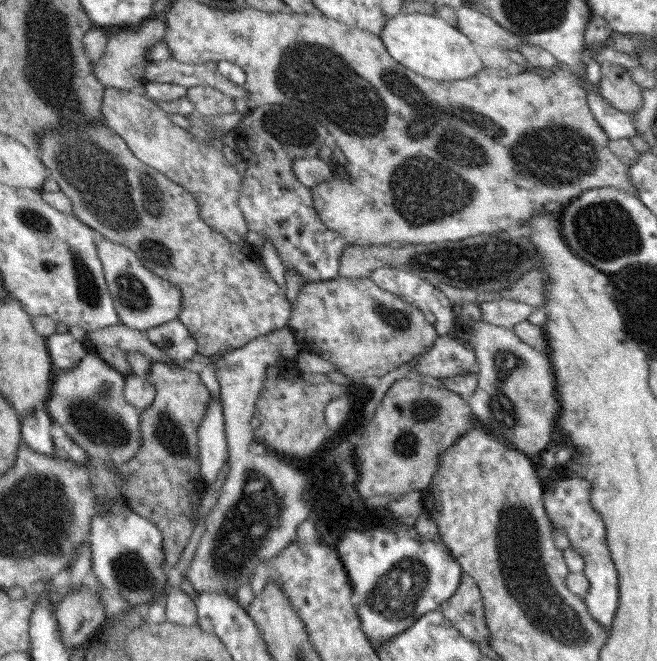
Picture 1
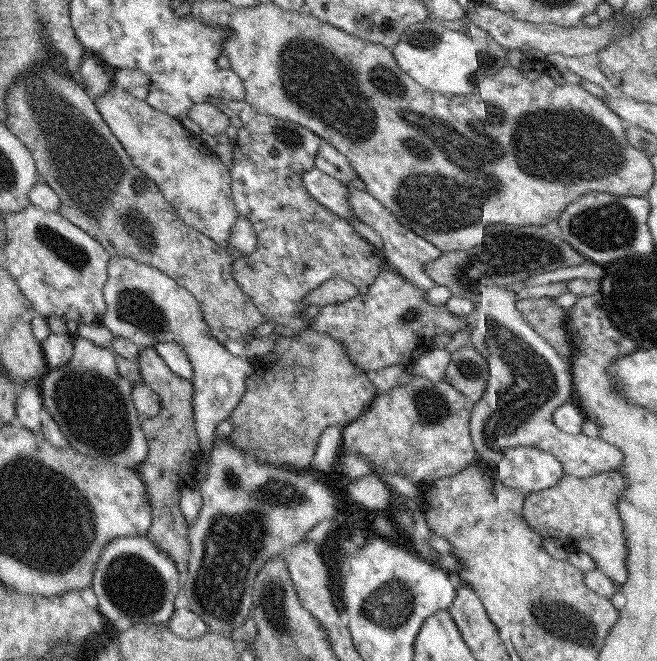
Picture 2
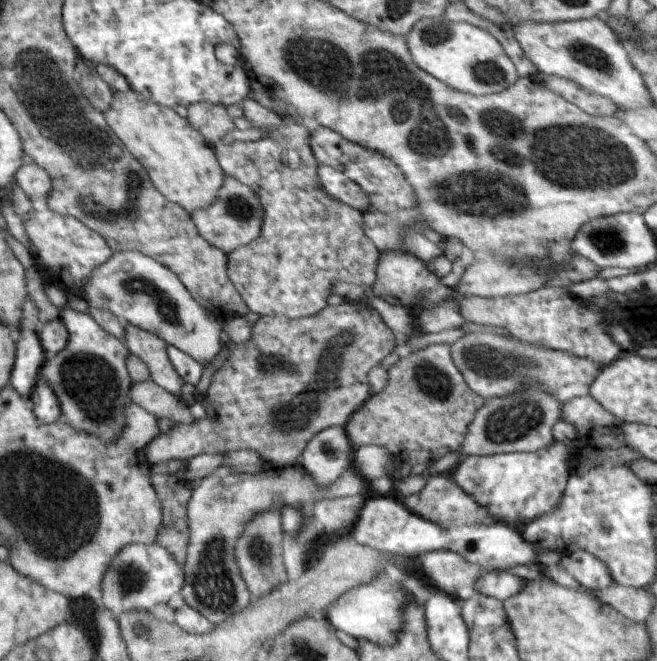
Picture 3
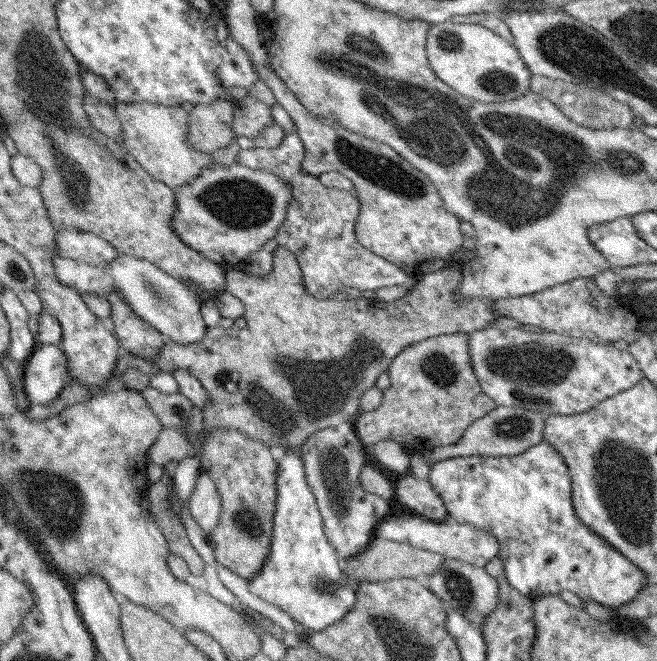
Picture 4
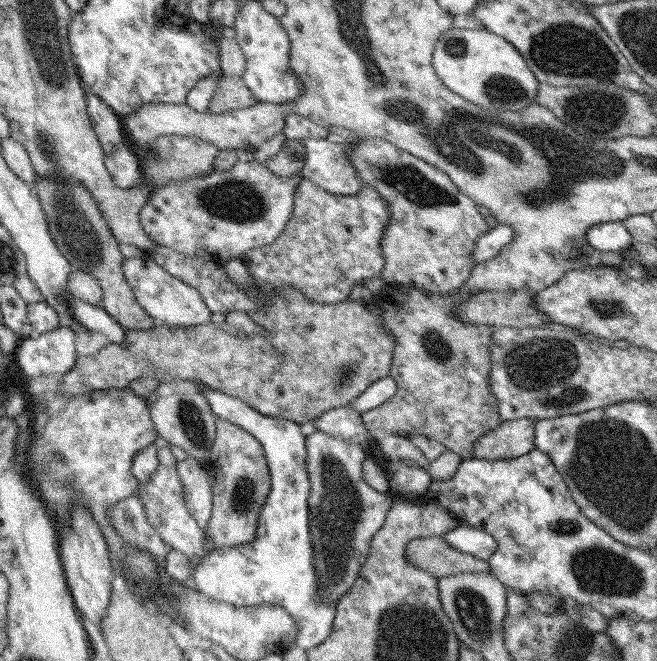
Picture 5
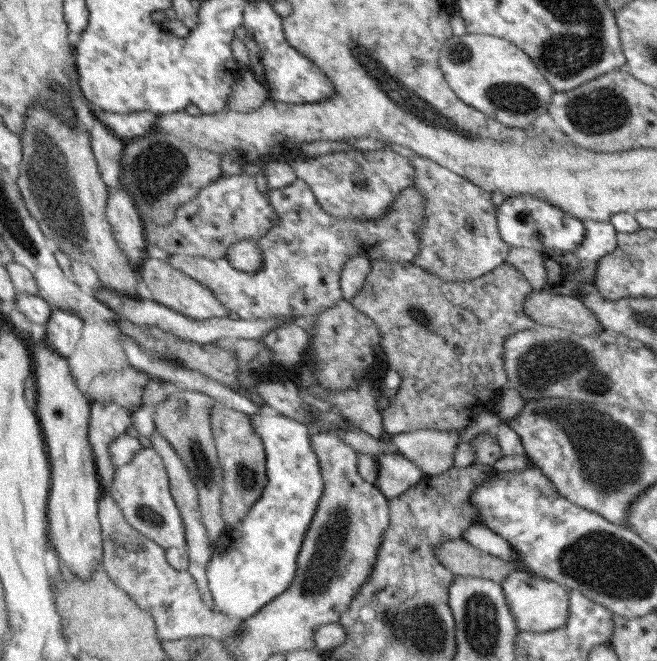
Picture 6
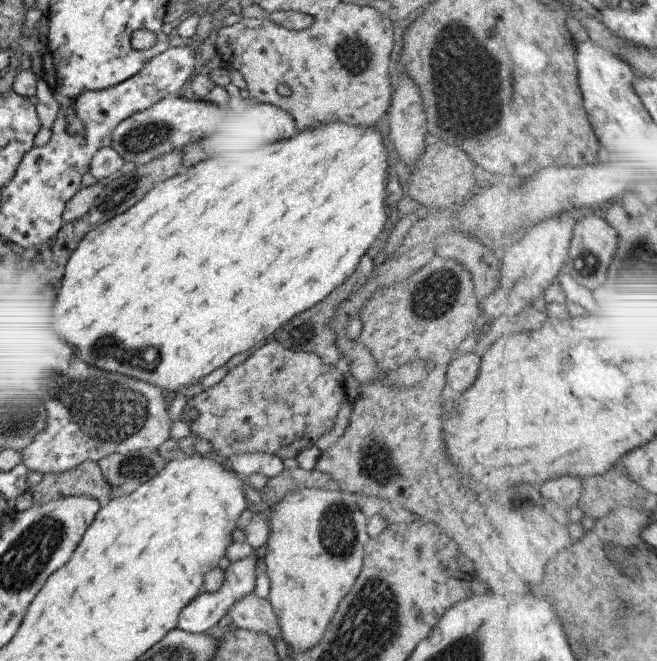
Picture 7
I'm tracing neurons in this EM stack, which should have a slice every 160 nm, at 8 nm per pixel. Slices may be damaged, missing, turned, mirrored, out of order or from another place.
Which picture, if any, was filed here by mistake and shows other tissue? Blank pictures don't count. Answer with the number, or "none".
7

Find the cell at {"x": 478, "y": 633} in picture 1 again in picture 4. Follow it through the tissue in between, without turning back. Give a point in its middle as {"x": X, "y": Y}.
{"x": 509, "y": 632}

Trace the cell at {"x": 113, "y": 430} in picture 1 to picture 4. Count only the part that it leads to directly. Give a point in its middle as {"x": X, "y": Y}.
{"x": 20, "y": 218}

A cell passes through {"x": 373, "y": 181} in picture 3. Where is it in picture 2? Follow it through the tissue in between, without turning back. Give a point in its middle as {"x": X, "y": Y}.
{"x": 329, "y": 160}

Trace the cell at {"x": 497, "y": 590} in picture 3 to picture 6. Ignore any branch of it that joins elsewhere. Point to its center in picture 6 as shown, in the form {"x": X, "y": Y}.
{"x": 574, "y": 547}

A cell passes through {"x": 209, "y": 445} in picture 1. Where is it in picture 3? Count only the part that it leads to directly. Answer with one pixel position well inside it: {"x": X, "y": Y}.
{"x": 140, "y": 290}

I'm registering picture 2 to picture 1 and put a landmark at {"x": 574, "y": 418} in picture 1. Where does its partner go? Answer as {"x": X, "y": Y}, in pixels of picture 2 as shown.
{"x": 573, "y": 409}

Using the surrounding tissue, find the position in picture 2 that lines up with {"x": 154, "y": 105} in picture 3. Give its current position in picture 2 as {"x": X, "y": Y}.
{"x": 155, "y": 114}

